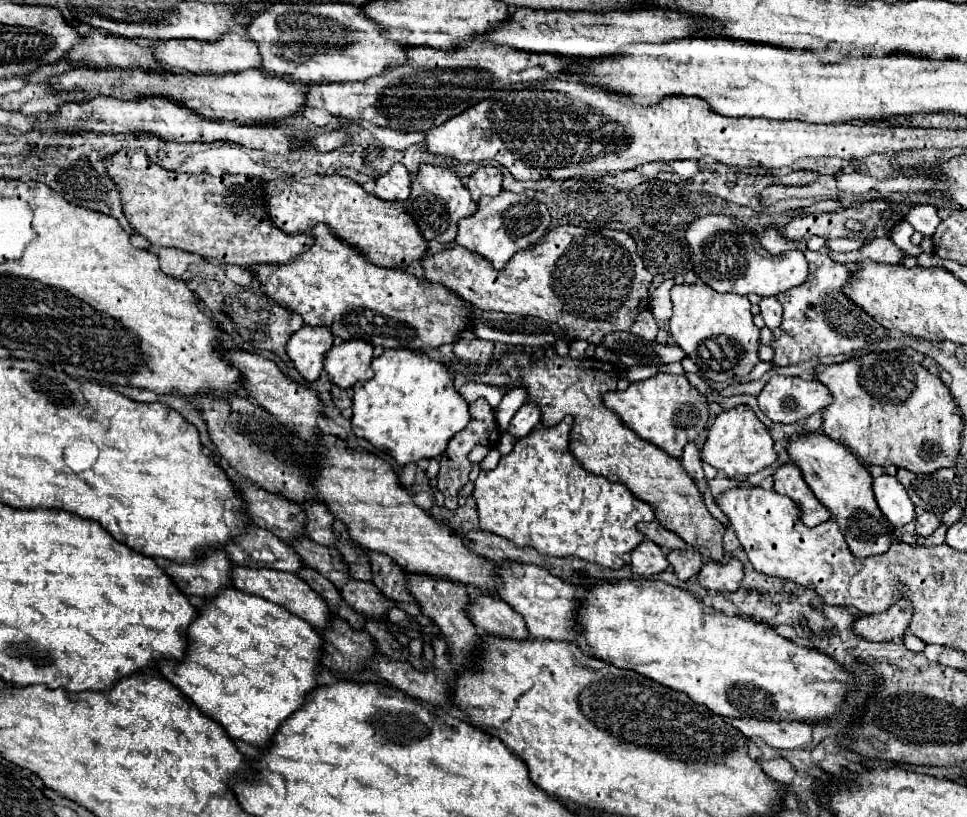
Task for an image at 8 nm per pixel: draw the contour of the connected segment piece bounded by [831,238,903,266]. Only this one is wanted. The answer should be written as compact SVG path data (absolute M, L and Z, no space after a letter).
M875 238L855 252L849 252L849 254L833 252L831 256L839 264L847 264L847 266L861 264L863 260L873 260L879 264L899 264L903 258L903 252L889 238Z

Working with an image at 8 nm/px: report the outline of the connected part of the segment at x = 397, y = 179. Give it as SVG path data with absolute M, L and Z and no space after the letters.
M395 164L387 174L377 178L375 196L389 202L405 202L411 192L411 174L403 164Z

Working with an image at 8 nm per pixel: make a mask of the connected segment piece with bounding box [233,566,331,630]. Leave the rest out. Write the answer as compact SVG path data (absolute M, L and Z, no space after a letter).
M237 566L233 570L233 586L237 590L241 590L241 592L261 596L261 598L265 598L269 602L275 602L275 604L287 608L289 612L293 612L295 616L303 618L305 622L309 622L317 630L325 628L325 620L331 616L329 606L325 604L325 600L321 600L321 596L311 592L311 588L309 588L309 584L305 584L305 580L301 580L299 576L289 574L289 572L279 572L279 570L269 570L269 568L255 570L255 568Z

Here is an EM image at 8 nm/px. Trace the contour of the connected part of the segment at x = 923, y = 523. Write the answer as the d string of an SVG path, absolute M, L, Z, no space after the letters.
M923 512L923 514L917 516L915 524L917 524L915 534L921 536L921 538L927 538L927 536L931 536L933 530L941 524L941 518L939 518L937 514L933 514L933 512Z

